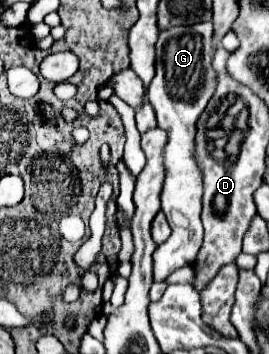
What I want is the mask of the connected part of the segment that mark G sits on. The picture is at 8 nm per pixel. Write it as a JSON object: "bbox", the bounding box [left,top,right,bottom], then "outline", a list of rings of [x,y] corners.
{"bbox":[147,22,215,282],"outline":[[[211,22],[169,28],[163,30],[157,40],[155,78],[147,88],[147,98],[155,108],[157,126],[167,132],[167,146],[163,150],[165,182],[161,190],[161,212],[173,230],[167,242],[157,246],[153,254],[153,274],[157,282],[165,280],[173,270],[193,264],[203,242],[203,172],[195,158],[195,134],[197,120],[215,94],[215,70],[211,64],[213,54]]]}

